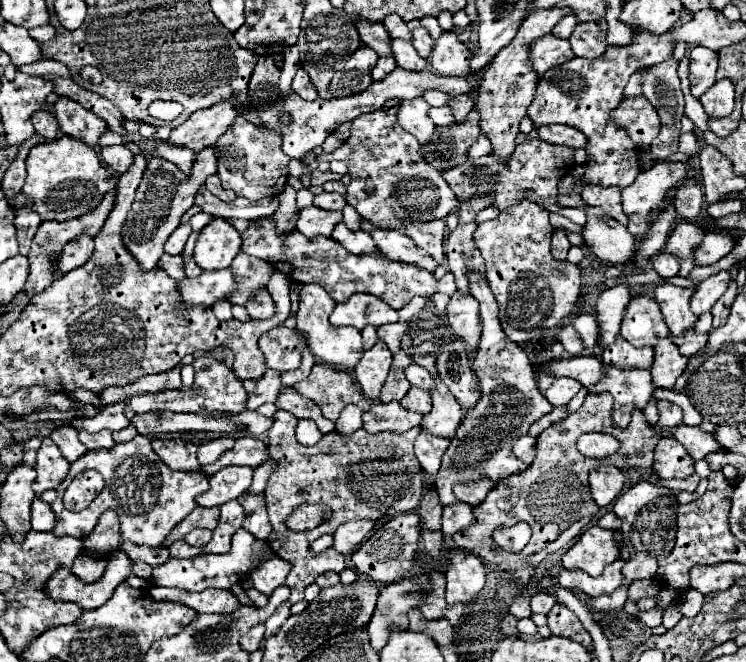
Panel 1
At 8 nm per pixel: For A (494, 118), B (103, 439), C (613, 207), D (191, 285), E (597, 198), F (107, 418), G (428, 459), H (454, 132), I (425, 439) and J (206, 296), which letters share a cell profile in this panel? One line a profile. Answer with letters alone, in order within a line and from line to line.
A
B
C E
D J
F
G I
H

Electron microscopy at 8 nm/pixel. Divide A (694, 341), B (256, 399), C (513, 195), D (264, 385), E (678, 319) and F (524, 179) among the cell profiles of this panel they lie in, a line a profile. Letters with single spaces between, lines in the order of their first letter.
A
B D
C F
E

